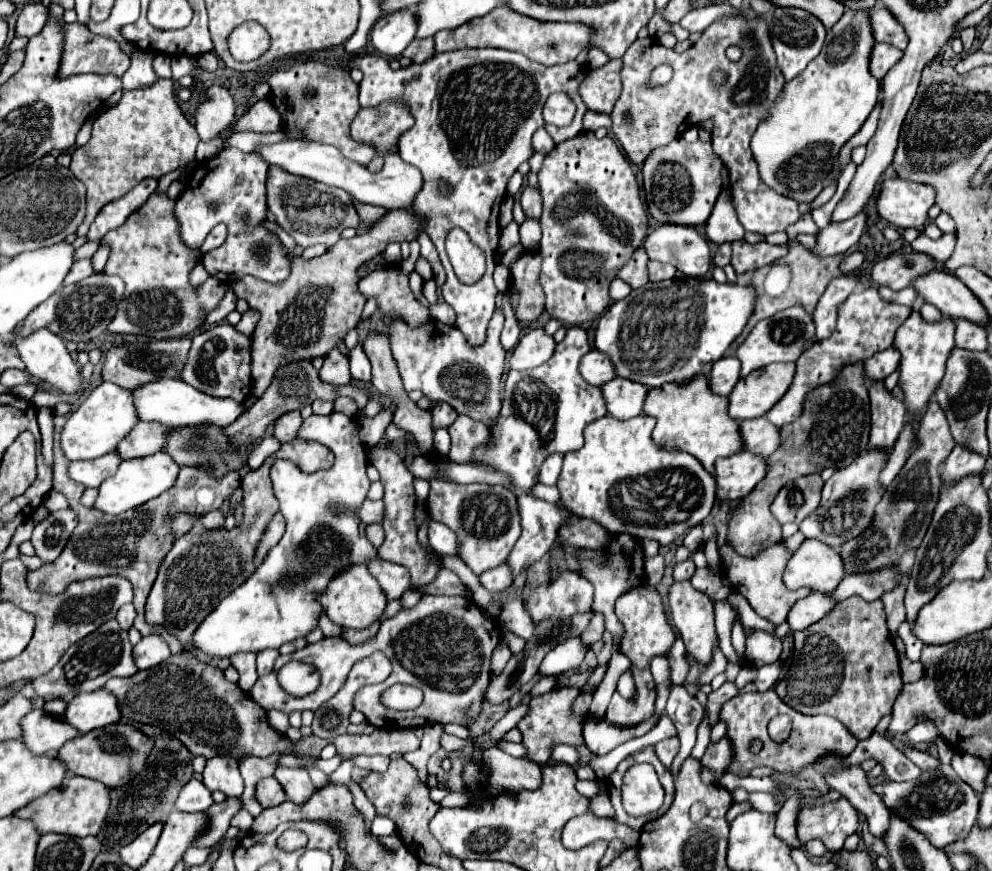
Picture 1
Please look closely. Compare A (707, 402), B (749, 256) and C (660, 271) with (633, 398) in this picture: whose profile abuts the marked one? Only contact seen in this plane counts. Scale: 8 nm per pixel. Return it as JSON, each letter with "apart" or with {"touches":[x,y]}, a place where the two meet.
{"A":{"touches":[645,400]},"B":"apart","C":"apart"}

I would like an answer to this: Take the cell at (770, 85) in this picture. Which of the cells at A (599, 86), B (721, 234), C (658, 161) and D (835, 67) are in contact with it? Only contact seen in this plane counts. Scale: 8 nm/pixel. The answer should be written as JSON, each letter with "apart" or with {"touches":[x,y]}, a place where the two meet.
{"A":{"touches":[621,86]},"B":{"touches":[735,209]},"C":{"touches":[658,146]},"D":{"touches":[756,160]}}

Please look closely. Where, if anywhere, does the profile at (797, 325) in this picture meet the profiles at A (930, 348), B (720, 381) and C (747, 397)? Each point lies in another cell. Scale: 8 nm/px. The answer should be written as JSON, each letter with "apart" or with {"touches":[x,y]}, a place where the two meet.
{"A":"apart","B":{"touches":[740,363]},"C":{"touches":[767,365]}}

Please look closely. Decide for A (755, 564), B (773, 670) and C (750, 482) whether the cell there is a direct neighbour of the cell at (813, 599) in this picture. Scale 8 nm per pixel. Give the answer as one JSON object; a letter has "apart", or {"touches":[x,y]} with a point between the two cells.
{"A":{"touches":[794,604]},"B":"apart","C":"apart"}

